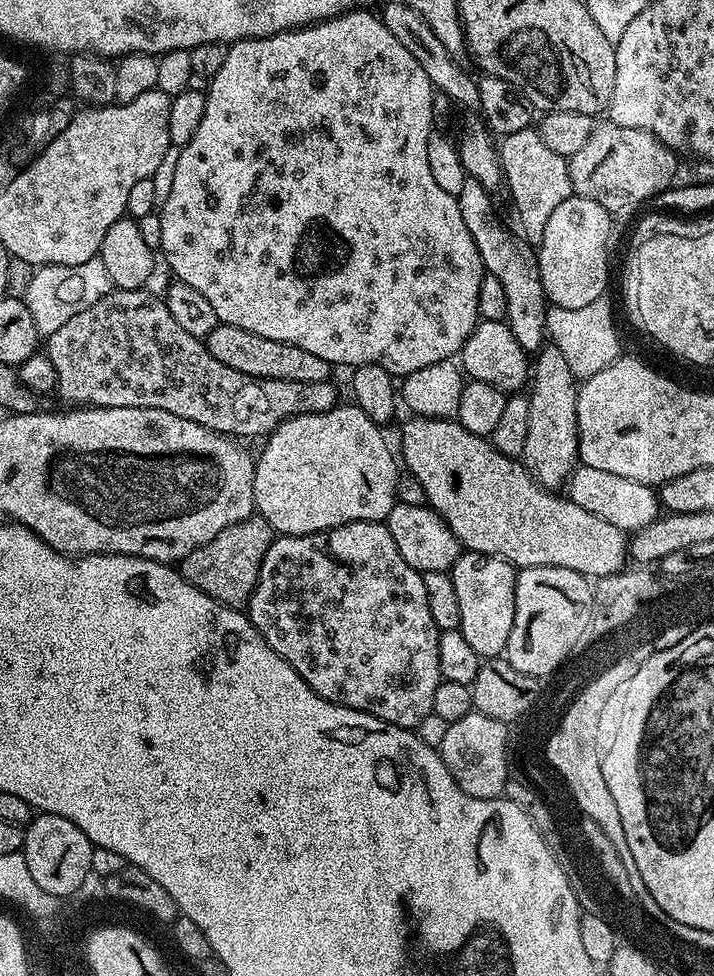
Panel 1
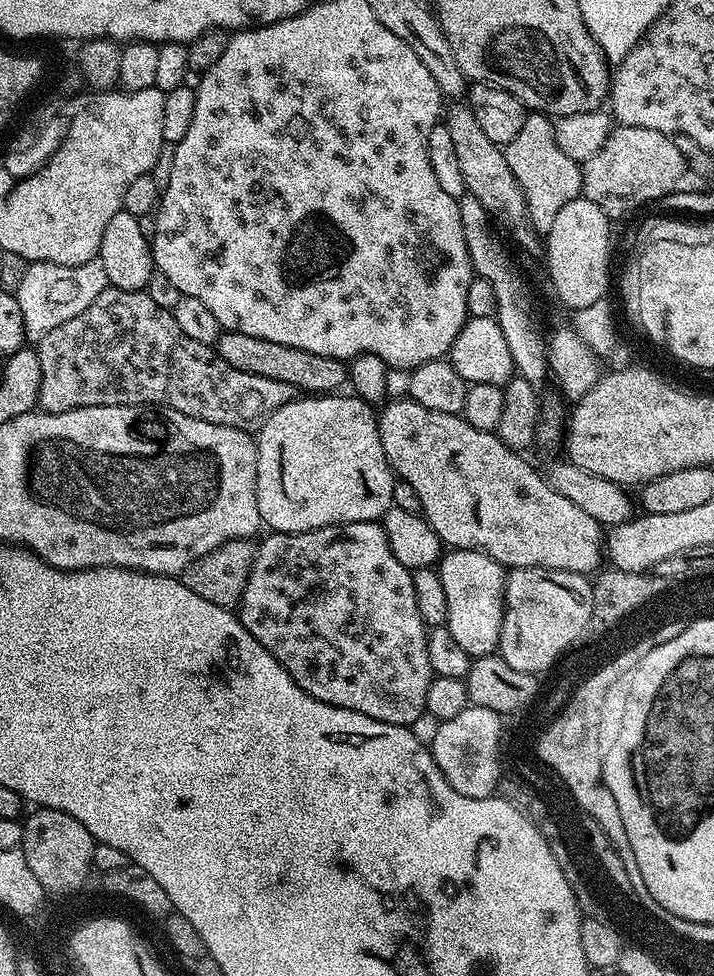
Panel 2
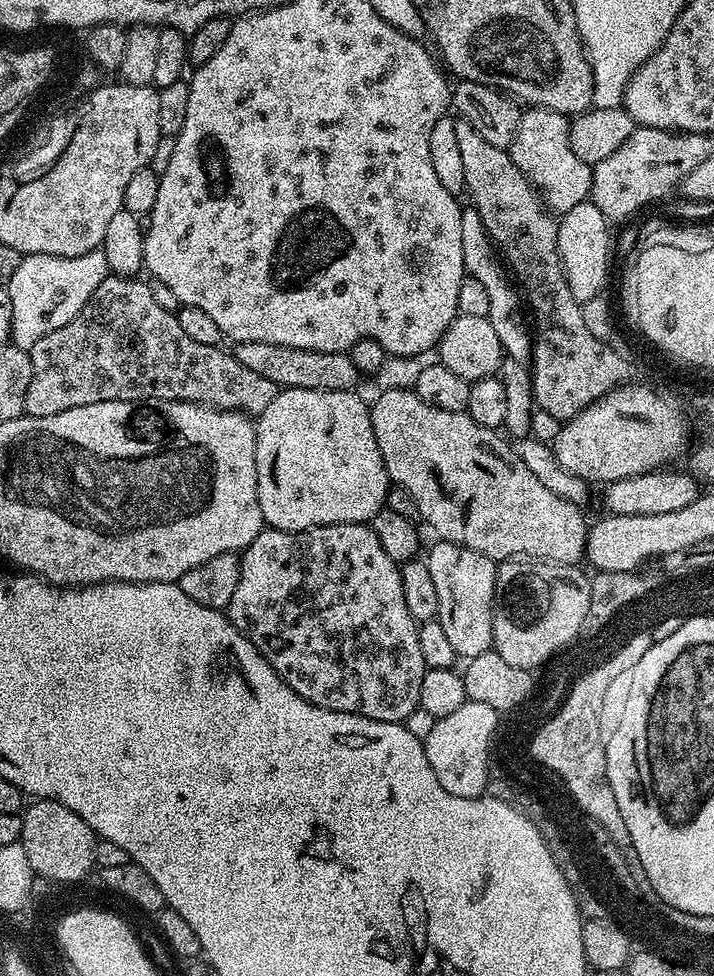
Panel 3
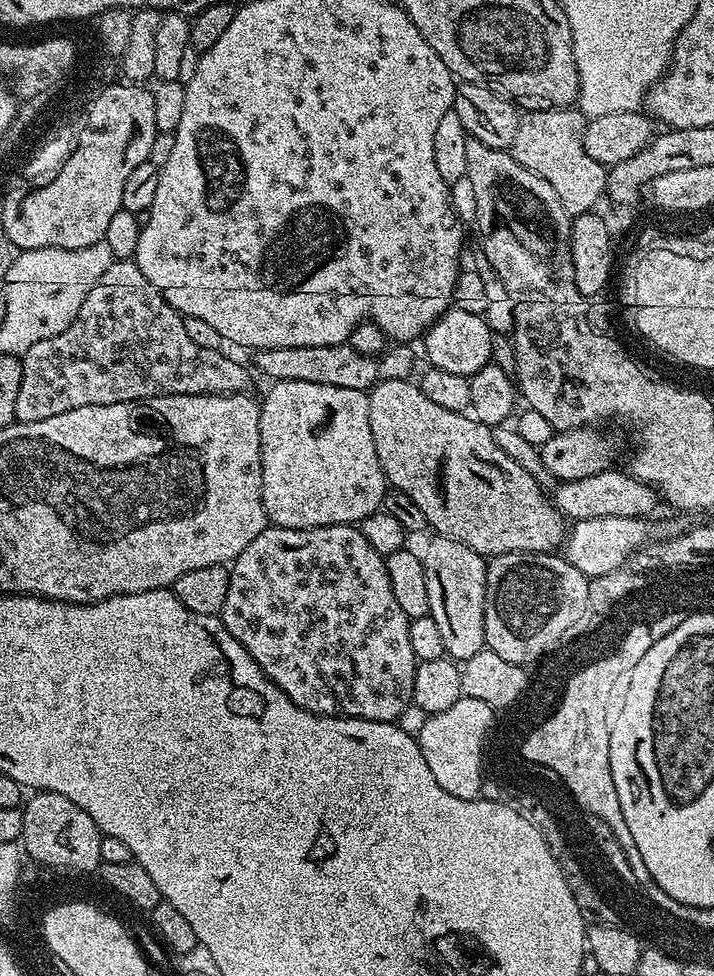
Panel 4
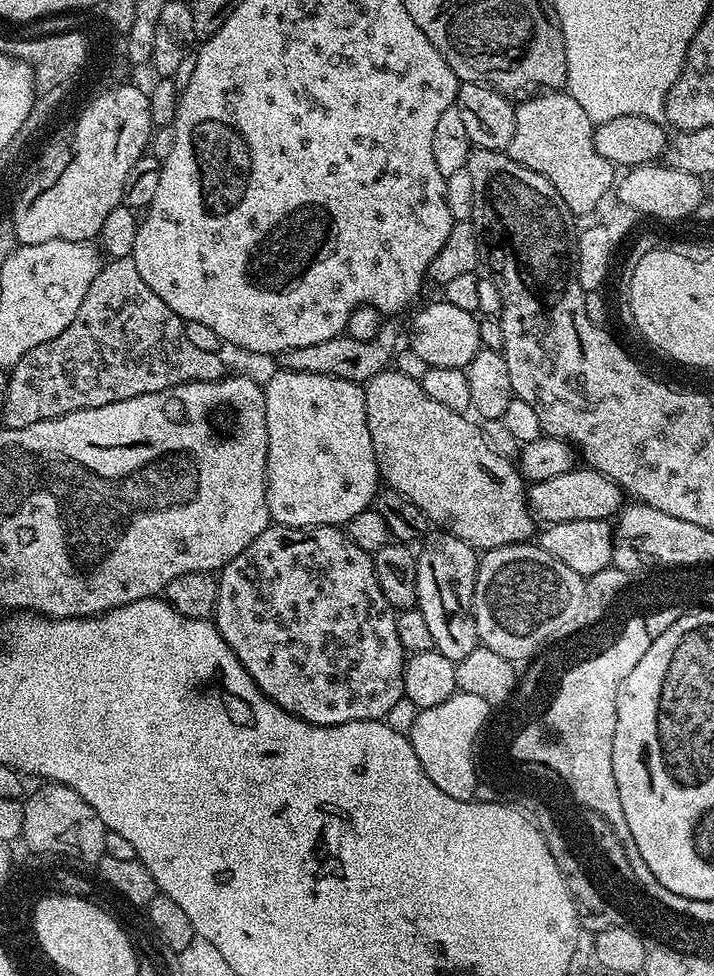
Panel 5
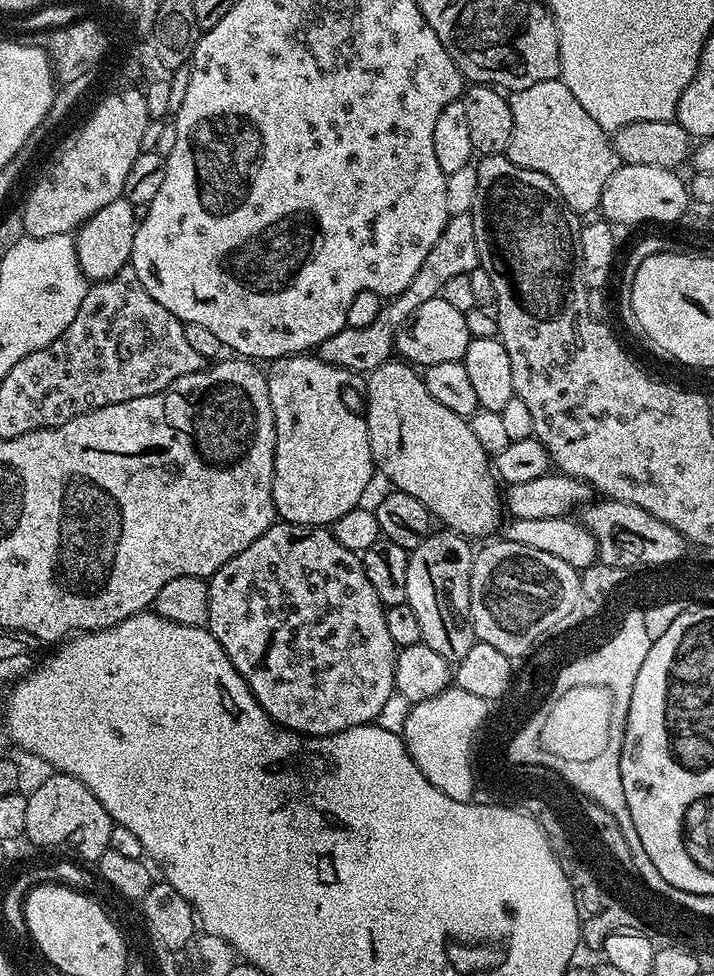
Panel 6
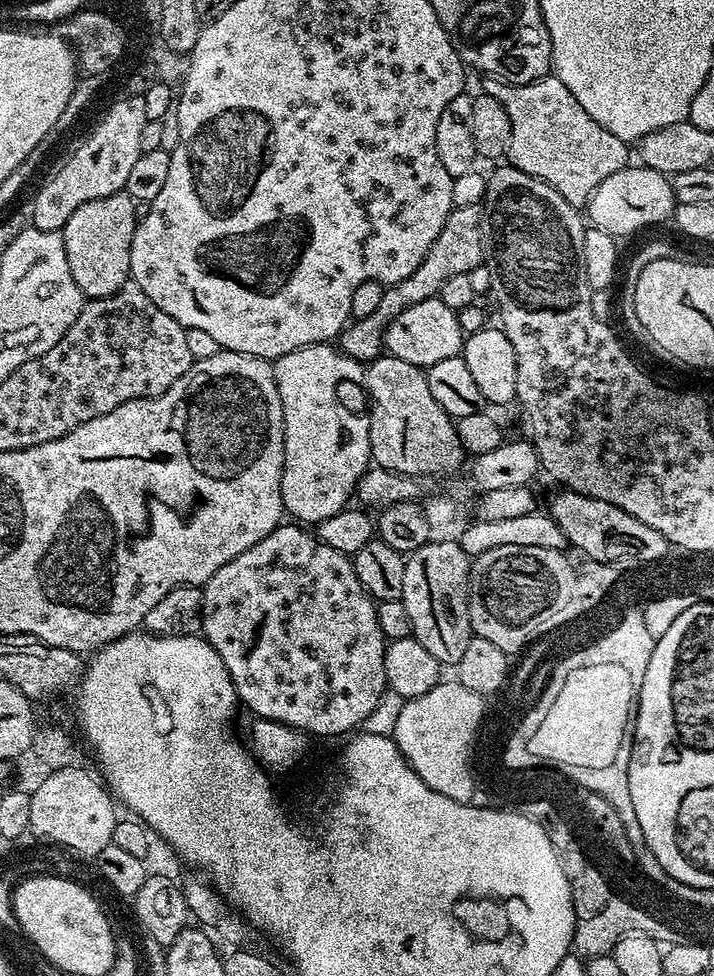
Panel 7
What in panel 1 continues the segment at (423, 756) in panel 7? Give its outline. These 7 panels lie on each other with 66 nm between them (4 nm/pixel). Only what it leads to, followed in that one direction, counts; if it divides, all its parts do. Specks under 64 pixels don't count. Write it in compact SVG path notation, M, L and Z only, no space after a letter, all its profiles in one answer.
M471 711L448 725L438 751L442 762L446 762L454 782L458 782L458 786L466 795L483 800L495 800L503 793L504 784L510 778L510 758L503 751L503 742L504 732L499 724L481 719Z

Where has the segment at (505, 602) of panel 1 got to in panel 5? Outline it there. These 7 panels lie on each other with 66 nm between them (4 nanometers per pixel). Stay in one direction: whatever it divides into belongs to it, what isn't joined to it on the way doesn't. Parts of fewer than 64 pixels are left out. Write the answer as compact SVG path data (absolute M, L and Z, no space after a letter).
M440 530L435 534L429 535L419 545L421 548L418 548L416 607L426 618L433 649L446 654L446 658L458 661L478 647L476 623L472 613L478 552L449 532Z

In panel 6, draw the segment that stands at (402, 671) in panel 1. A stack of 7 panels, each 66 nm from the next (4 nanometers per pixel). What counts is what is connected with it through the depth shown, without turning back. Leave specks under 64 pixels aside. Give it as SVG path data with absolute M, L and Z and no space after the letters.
M273 522L258 539L250 542L250 546L246 546L246 550L242 550L242 554L234 554L230 562L223 564L212 575L208 580L208 597L210 598L206 625L208 631L222 646L222 650L226 650L226 658L234 662L234 670L242 674L246 686L250 686L262 710L266 710L266 714L279 727L299 732L305 738L338 734L354 726L373 723L376 715L382 710L382 706L386 706L386 698L390 698L396 691L394 666L398 649L386 627L384 613L386 606L378 598L374 586L370 586L370 578L366 578L363 559L357 553L346 550L346 546L339 544L327 527Z

